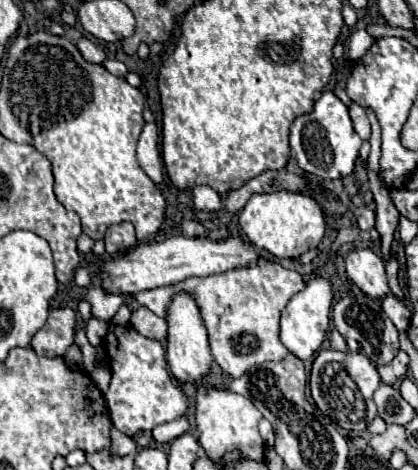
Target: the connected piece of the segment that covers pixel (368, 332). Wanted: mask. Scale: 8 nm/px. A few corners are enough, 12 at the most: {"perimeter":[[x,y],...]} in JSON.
{"perimeter":[[342,296],[332,322],[376,366],[400,350],[378,298]]}

